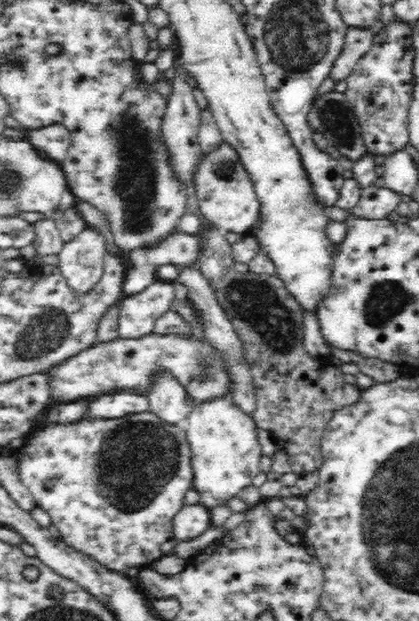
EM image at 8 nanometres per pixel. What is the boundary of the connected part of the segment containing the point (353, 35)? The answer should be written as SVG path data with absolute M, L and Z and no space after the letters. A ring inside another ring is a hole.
M349 27L346 30L342 52L334 62L329 75L335 83L345 79L356 63L371 49L375 34L366 28Z

